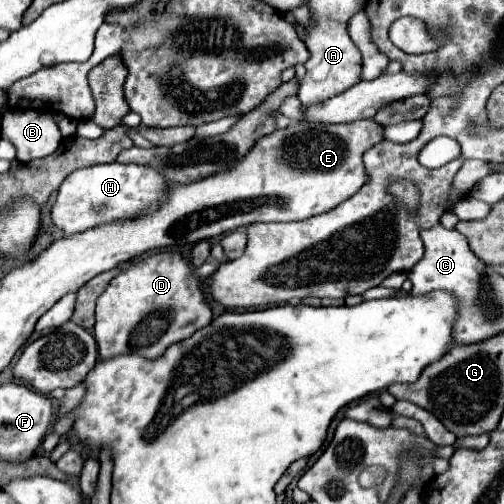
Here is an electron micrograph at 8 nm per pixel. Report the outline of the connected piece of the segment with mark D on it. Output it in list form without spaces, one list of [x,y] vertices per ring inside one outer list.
[[[159,252],[147,258],[141,258],[139,262],[123,262],[119,264],[121,272],[111,280],[103,296],[97,300],[97,324],[95,324],[95,340],[99,346],[99,356],[117,356],[117,354],[143,354],[147,358],[161,356],[167,346],[189,338],[195,330],[207,326],[213,318],[211,304],[205,298],[203,292],[203,280],[195,278],[195,266],[183,258],[179,252]]]

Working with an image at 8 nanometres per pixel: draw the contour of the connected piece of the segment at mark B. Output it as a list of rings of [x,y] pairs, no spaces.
[[[7,110],[1,134],[15,146],[21,164],[53,154],[63,140],[53,116],[39,110]]]

